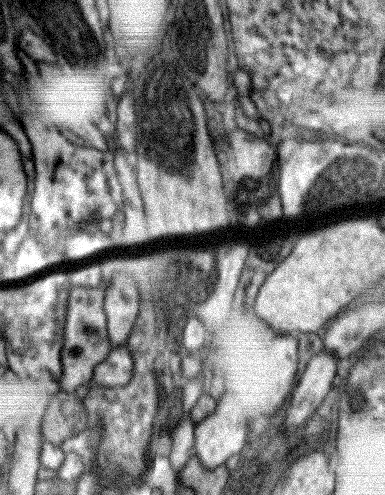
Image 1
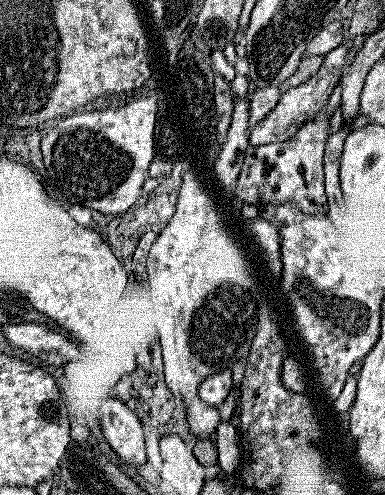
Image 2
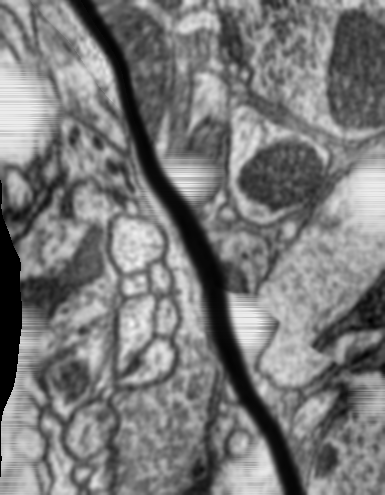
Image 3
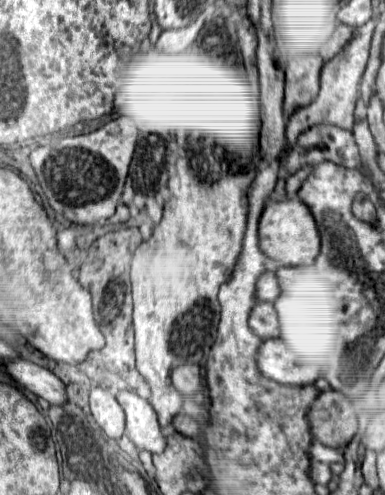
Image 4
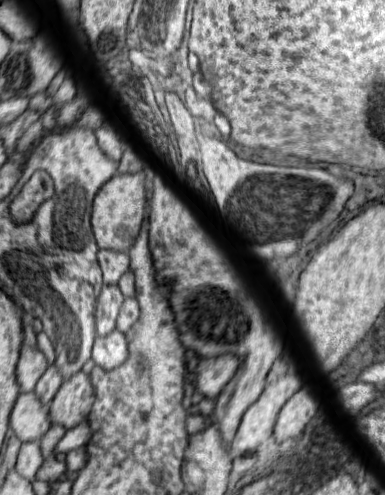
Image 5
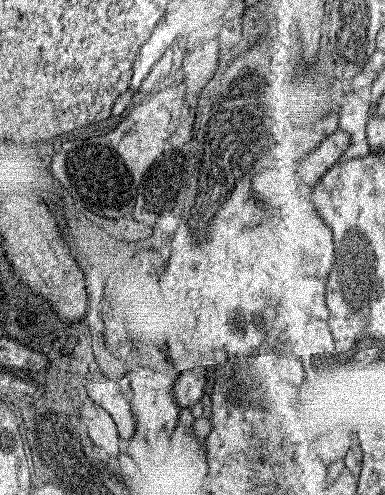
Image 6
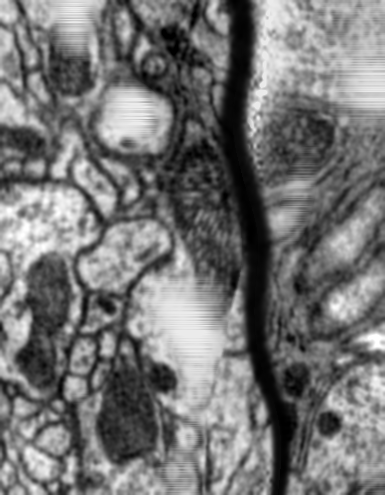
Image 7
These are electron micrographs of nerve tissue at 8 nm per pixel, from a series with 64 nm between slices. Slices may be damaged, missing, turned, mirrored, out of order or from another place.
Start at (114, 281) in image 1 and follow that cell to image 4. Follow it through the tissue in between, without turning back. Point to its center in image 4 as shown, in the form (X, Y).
(262, 320)

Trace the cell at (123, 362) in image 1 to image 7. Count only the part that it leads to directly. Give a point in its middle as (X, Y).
(76, 388)

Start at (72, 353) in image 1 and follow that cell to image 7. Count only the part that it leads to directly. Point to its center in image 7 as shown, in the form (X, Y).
(83, 357)

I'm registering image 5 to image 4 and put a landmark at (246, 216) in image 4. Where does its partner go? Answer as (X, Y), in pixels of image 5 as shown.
(155, 192)

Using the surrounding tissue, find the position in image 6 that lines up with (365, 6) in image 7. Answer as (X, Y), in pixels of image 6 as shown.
(35, 45)

